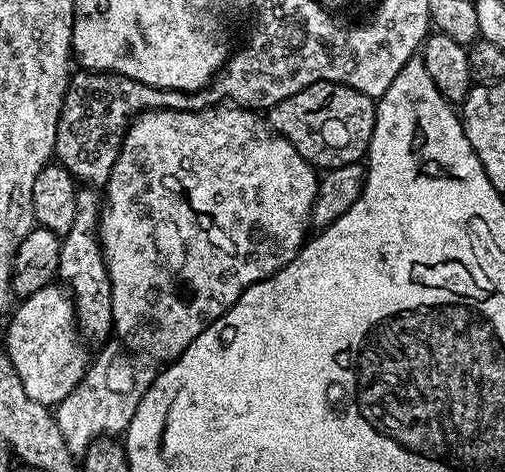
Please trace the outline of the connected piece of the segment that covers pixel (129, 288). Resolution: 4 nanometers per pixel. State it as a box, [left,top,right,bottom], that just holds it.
[98,109,319,363]

